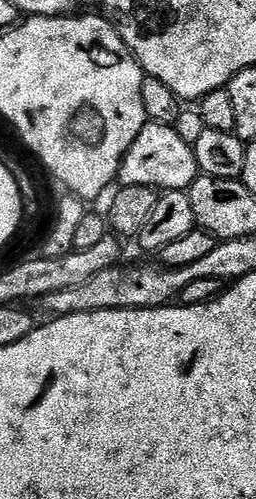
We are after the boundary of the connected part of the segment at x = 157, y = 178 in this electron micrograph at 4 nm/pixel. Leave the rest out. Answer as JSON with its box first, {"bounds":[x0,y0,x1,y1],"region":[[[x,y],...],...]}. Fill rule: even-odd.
{"bounds":[118,122,199,192],"region":[[[148,122],[142,132],[138,132],[134,144],[130,144],[120,164],[118,182],[120,186],[151,186],[157,192],[187,190],[199,174],[192,144],[178,136],[175,126]]]}

